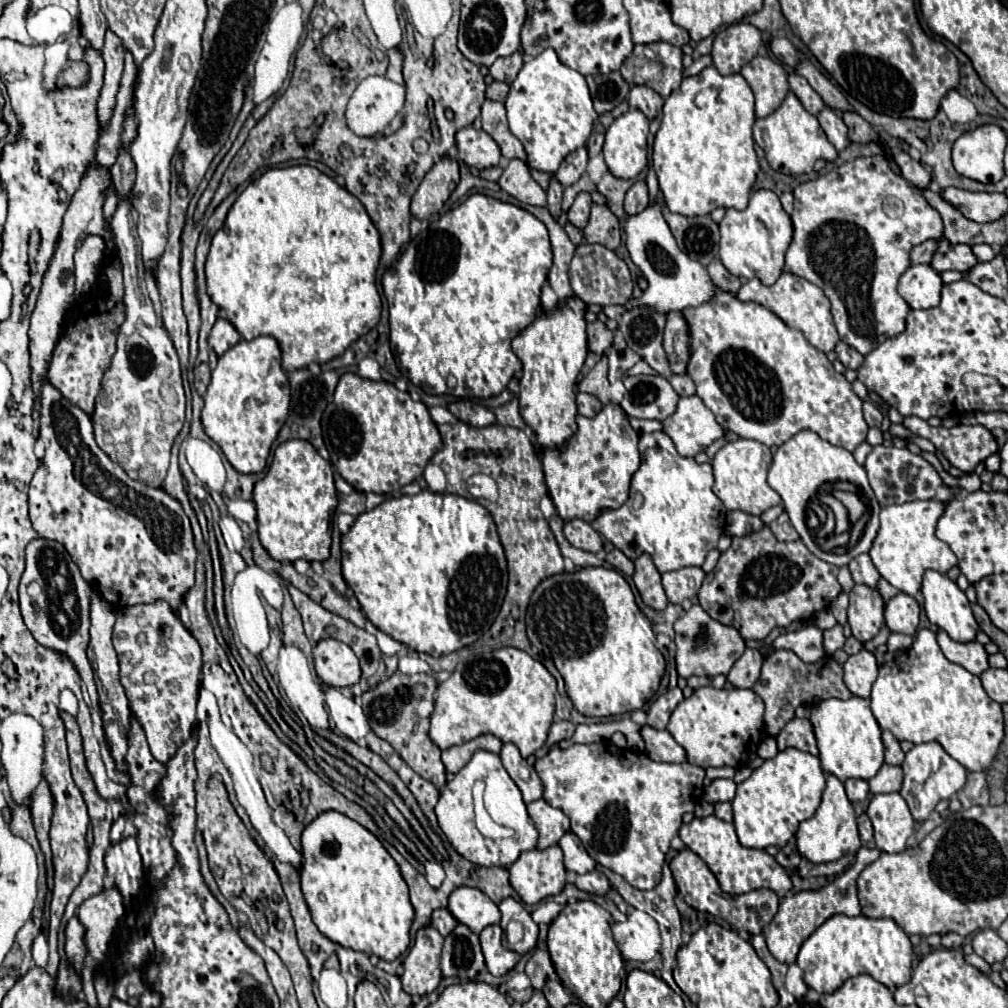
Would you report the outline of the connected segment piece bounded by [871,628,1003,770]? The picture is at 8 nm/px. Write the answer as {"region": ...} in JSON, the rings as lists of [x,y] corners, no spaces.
{"region":[[[921,628],[909,650],[879,668],[871,690],[871,710],[881,730],[893,732],[899,742],[939,742],[967,770],[987,770],[1003,740],[1001,704],[987,696],[979,676],[943,656],[929,628]]]}

